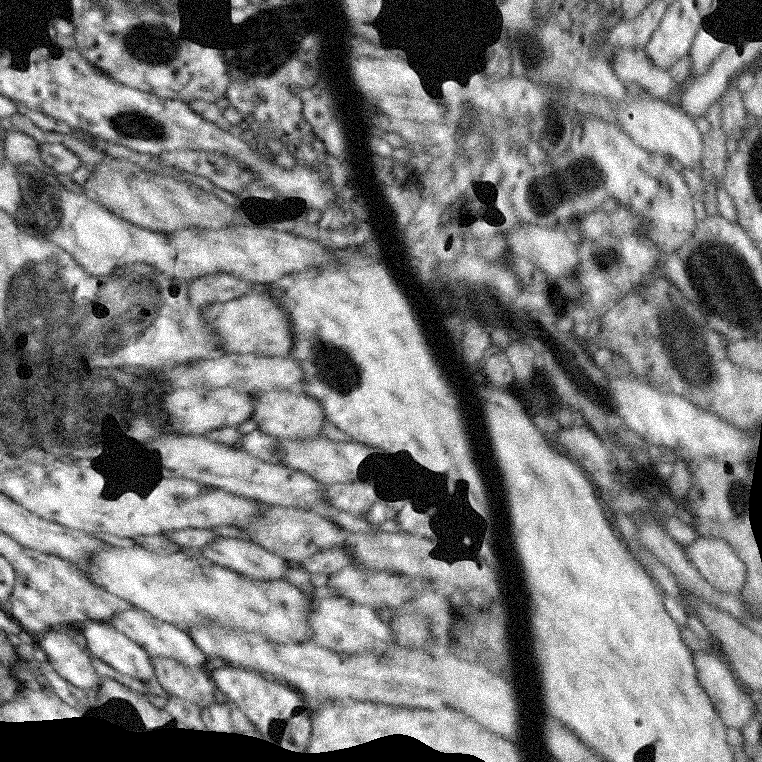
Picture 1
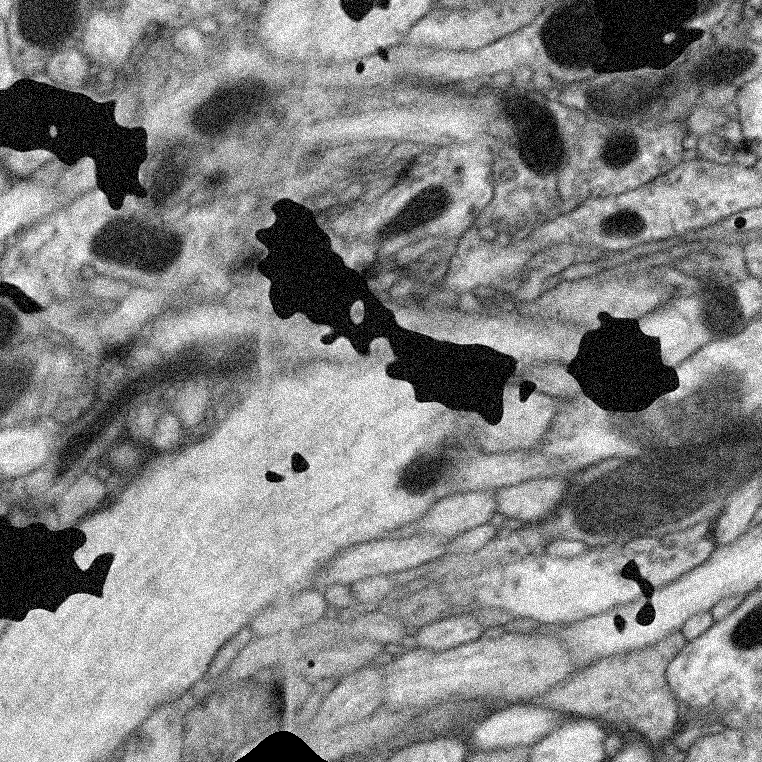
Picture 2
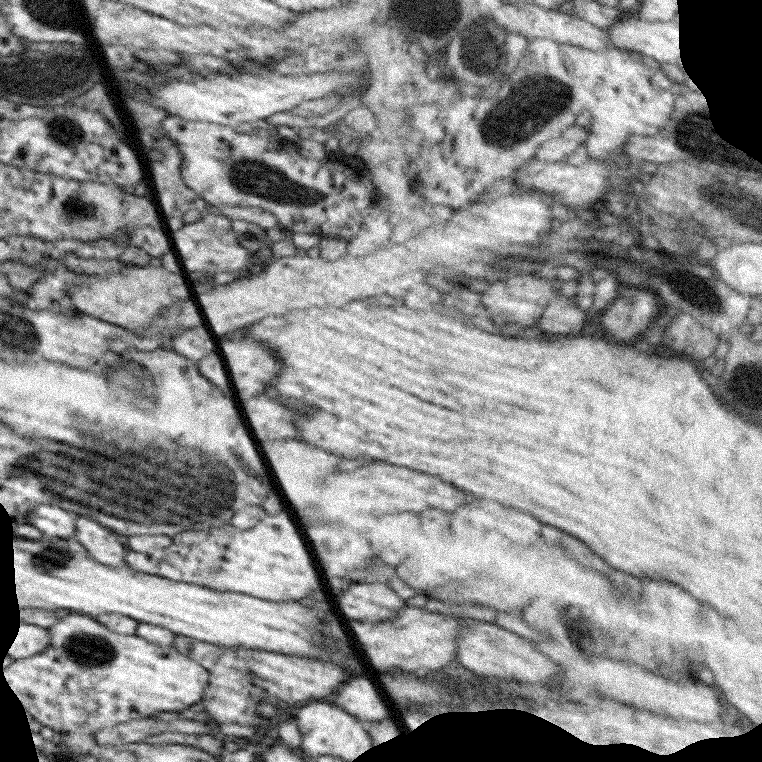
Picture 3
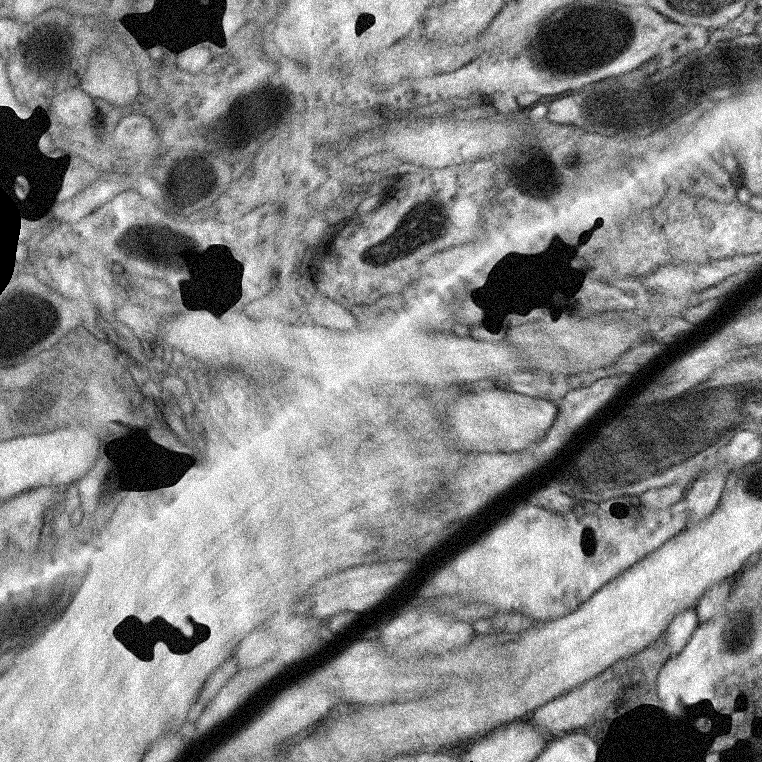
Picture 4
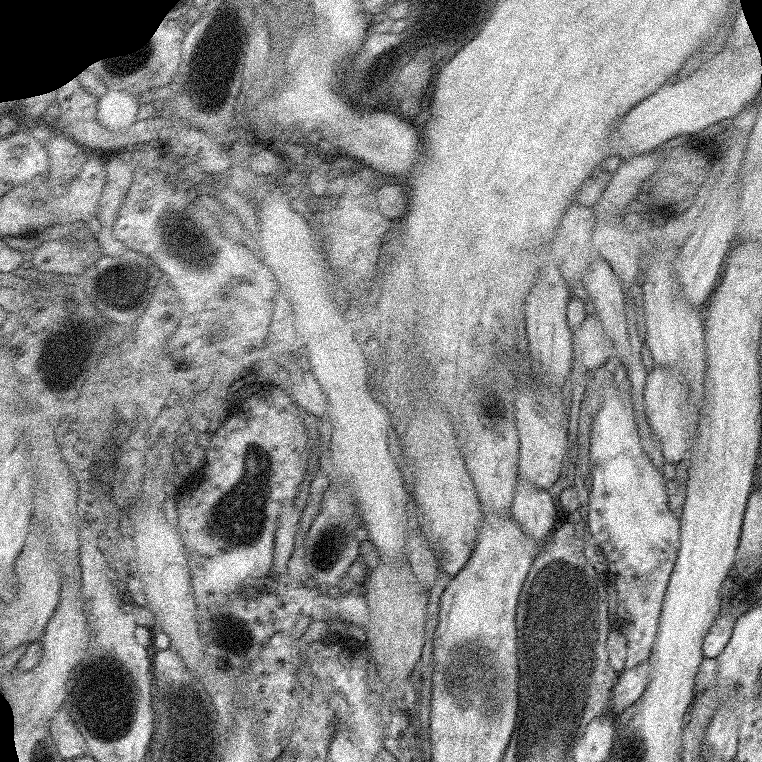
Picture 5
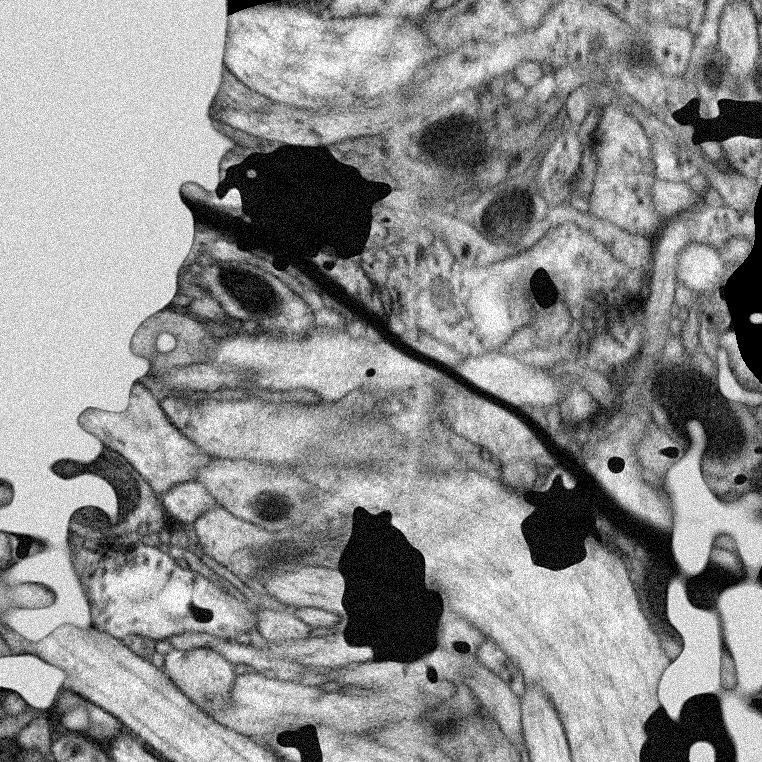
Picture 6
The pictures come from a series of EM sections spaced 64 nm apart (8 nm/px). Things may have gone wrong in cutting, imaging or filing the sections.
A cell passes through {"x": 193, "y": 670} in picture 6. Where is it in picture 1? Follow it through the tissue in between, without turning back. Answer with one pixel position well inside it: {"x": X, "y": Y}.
{"x": 242, "y": 556}

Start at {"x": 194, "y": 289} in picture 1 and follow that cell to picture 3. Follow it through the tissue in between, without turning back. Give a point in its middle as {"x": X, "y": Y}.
{"x": 194, "y": 344}

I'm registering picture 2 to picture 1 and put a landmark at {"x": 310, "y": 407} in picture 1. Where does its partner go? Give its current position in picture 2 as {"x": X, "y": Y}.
{"x": 447, "y": 504}

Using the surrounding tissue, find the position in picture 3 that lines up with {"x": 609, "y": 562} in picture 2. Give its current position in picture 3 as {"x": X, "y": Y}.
{"x": 221, "y": 546}

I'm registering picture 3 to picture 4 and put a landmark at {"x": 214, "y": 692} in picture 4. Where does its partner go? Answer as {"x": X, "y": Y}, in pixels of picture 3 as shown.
{"x": 575, "y": 554}

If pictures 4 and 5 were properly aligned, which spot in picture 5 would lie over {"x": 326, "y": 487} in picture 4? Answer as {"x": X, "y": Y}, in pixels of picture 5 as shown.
{"x": 449, "y": 323}

